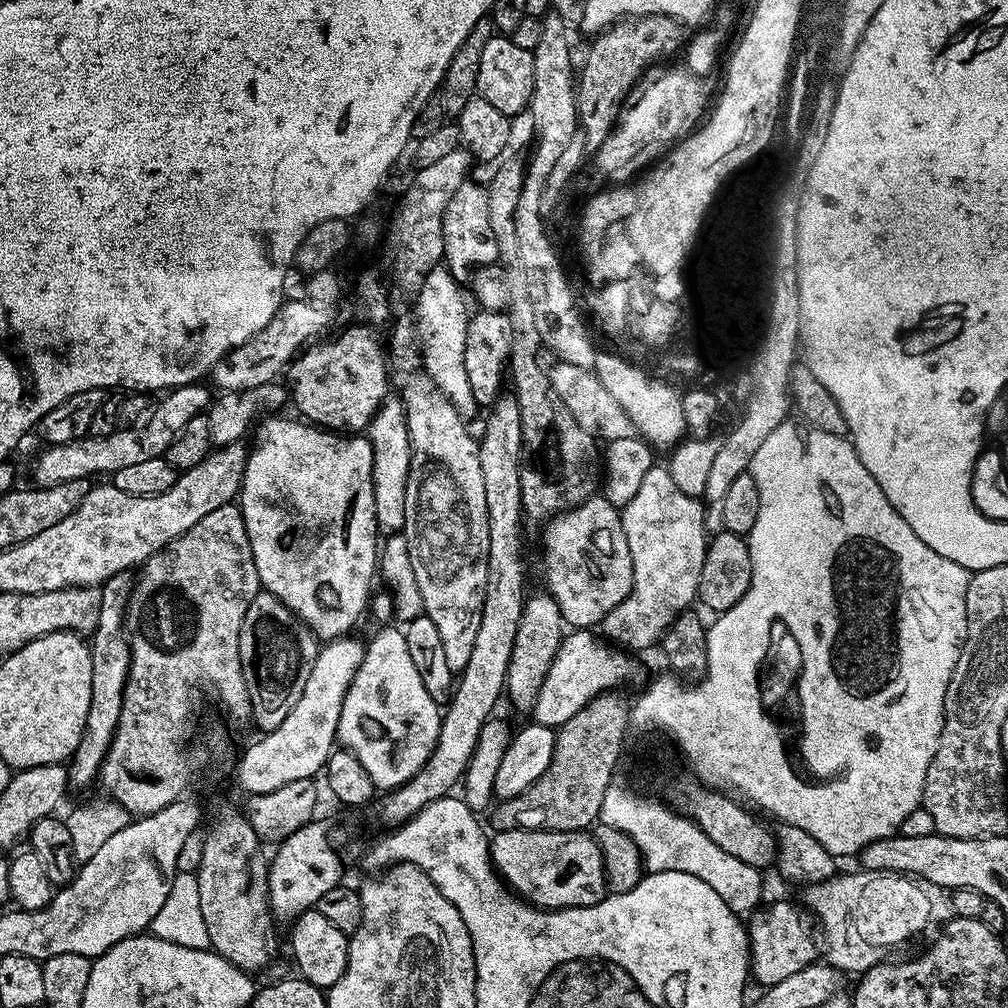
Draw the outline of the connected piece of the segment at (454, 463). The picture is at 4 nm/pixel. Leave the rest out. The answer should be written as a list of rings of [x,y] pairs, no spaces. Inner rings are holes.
[[[423,370],[412,372],[404,380],[402,393],[404,410],[408,417],[408,437],[412,447],[410,470],[406,482],[406,522],[402,535],[408,547],[410,566],[424,603],[423,615],[438,626],[446,662],[453,674],[458,674],[470,662],[474,637],[482,622],[482,602],[488,577],[490,530],[486,510],[486,485],[482,483],[480,446],[475,435],[468,433],[465,417],[448,401],[432,377]]]

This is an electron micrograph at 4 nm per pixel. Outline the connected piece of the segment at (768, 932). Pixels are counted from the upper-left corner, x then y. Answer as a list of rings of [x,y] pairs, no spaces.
[[[784,900],[767,904],[757,908],[746,920],[750,976],[760,986],[783,982],[790,974],[798,974],[798,970],[810,966],[818,956],[818,936],[809,913]]]

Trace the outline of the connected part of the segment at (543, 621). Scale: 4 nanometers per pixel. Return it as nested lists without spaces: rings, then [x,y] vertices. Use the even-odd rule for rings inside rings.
[[[546,590],[525,595],[522,620],[518,622],[518,634],[514,638],[514,650],[510,654],[506,700],[509,700],[518,711],[531,713],[535,699],[542,688],[547,670],[554,661],[555,652],[560,646],[566,632],[566,621],[560,613],[558,602]]]

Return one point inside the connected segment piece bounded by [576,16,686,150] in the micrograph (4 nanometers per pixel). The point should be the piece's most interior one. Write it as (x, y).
(620, 54)

